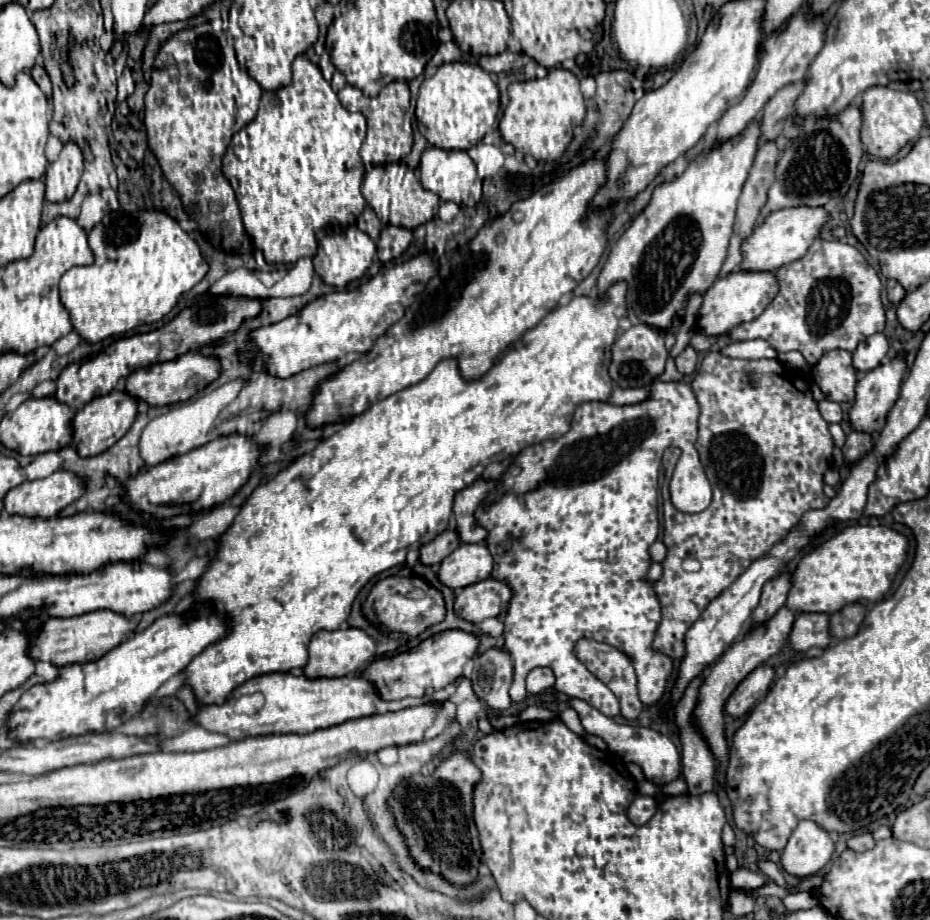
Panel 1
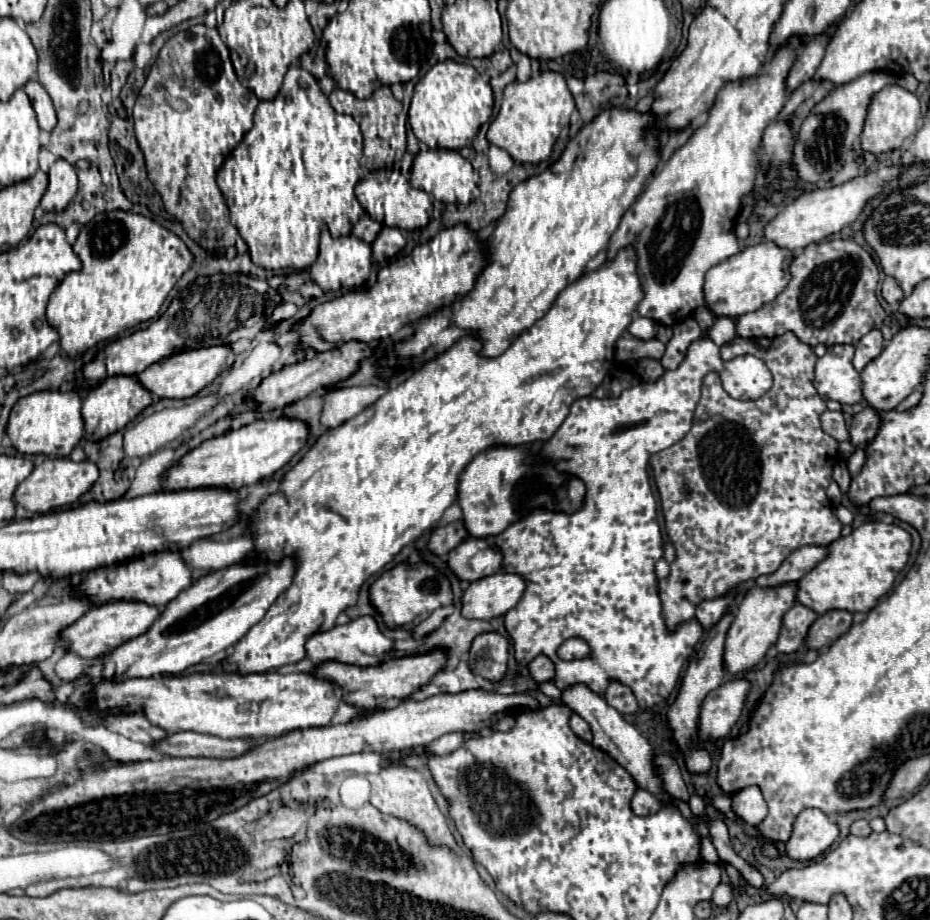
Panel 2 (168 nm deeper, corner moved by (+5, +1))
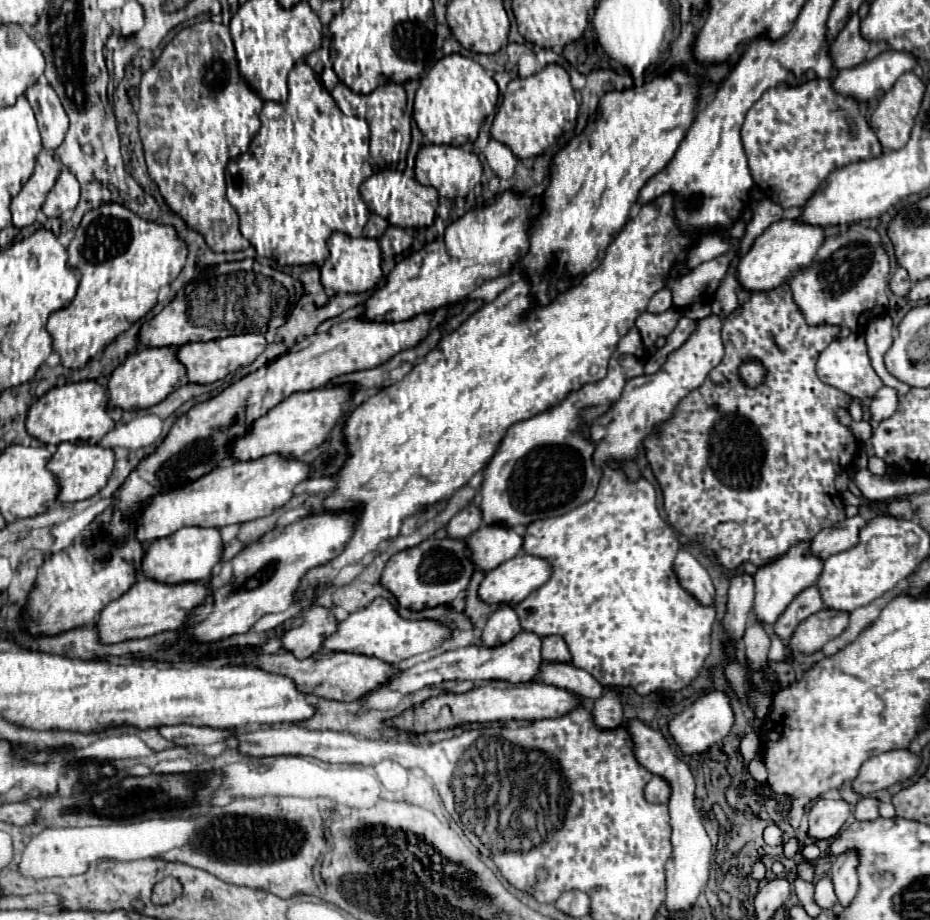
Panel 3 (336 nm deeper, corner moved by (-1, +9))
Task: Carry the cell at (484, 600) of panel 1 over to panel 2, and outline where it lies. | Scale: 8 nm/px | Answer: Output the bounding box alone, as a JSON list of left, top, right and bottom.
[461,573,525,619]

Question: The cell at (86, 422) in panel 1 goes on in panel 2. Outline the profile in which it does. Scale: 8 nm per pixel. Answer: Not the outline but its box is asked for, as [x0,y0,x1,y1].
[83,377,153,441]

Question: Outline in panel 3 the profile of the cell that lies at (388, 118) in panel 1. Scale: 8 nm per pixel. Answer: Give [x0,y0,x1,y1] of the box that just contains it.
[333,83,411,169]

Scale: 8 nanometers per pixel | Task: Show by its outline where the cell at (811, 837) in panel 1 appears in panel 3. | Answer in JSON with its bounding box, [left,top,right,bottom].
[807,799,849,841]

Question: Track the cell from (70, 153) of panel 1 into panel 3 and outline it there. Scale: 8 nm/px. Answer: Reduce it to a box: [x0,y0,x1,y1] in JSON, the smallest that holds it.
[43,169,79,217]

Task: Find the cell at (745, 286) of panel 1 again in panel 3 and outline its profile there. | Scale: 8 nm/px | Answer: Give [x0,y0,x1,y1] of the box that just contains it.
[737,219,825,291]

